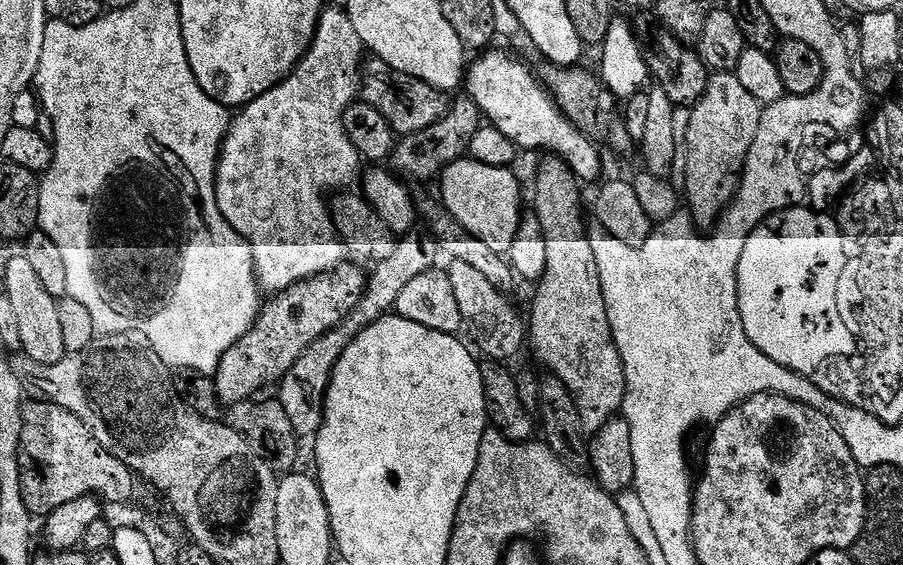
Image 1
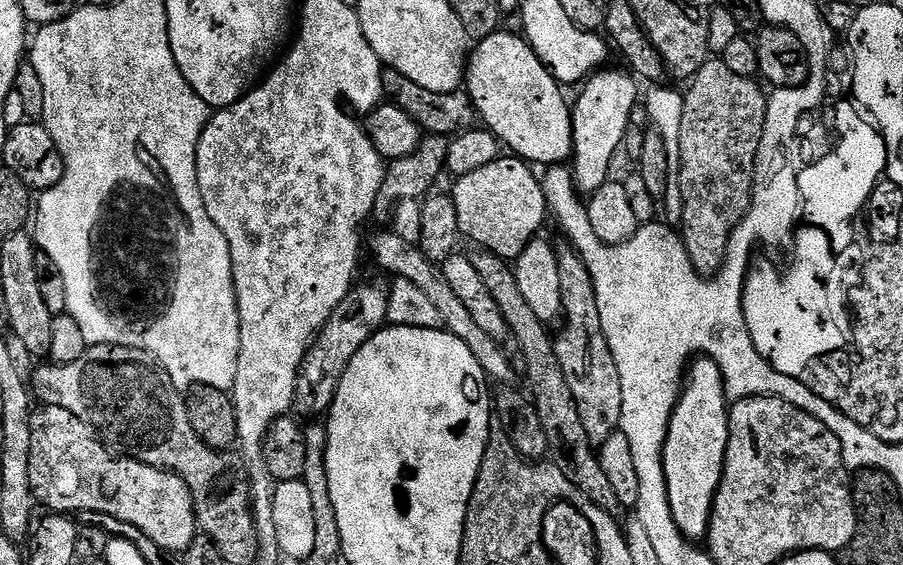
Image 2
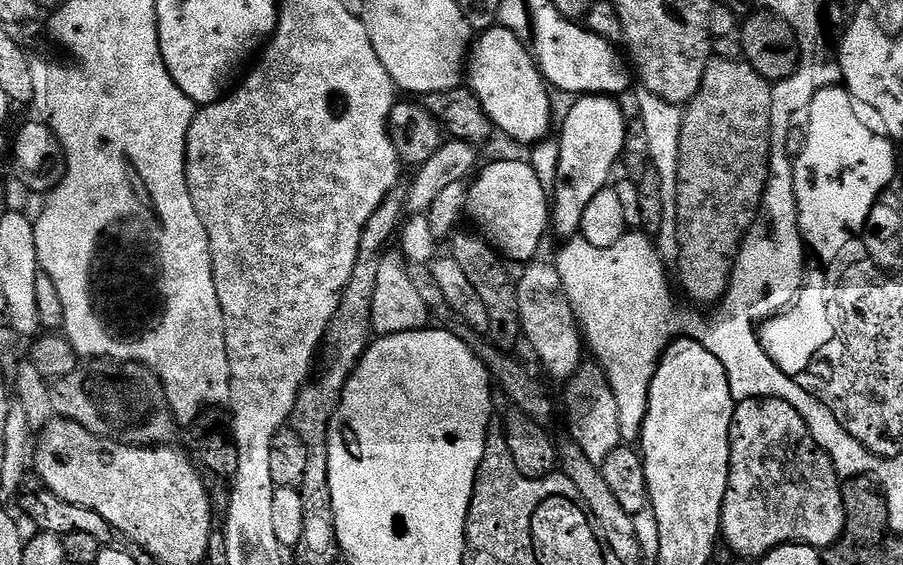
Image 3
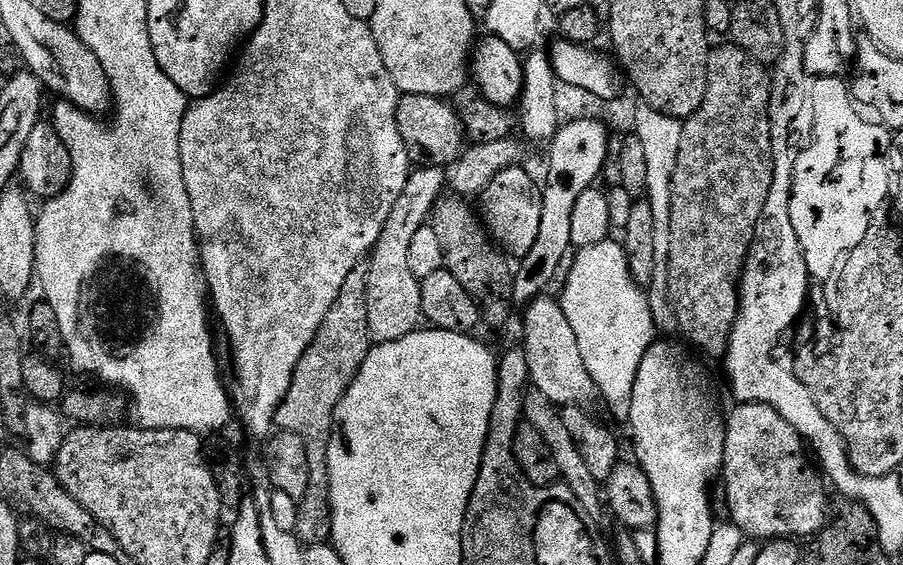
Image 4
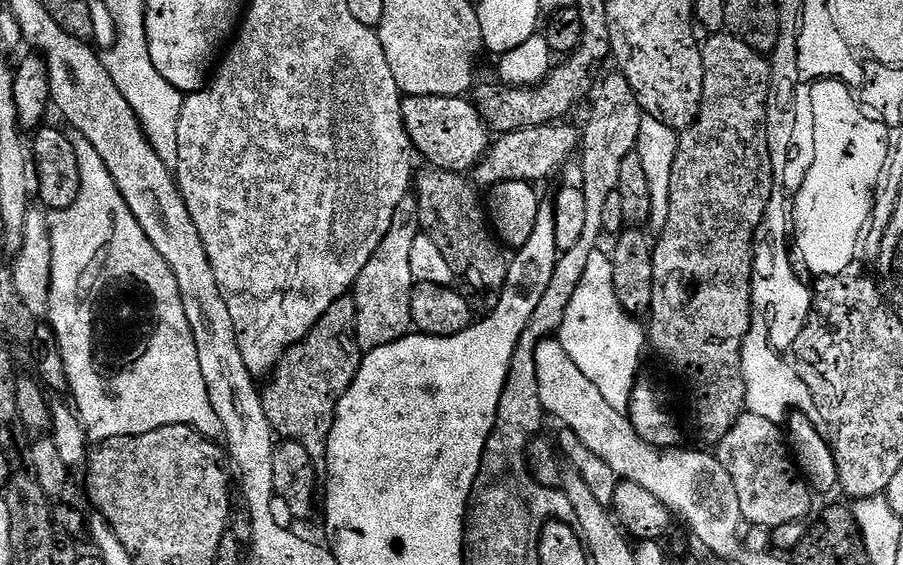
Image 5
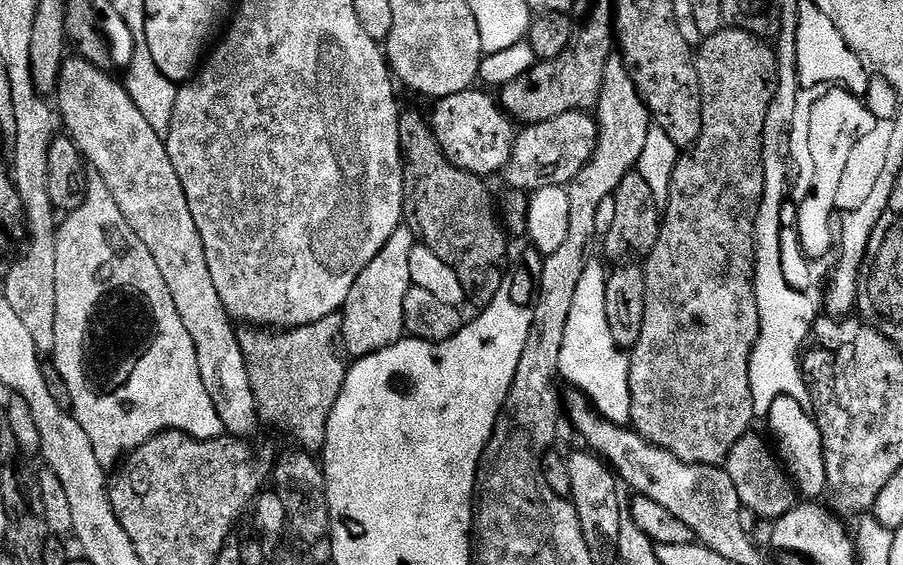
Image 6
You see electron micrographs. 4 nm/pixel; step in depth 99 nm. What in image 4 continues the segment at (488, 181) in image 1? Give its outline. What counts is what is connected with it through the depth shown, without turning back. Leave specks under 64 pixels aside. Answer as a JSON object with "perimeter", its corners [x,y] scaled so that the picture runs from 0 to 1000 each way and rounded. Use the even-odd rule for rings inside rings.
{"perimeter":[[[580,294],[556,301],[529,349],[529,381],[542,418],[564,455],[575,457],[587,450],[591,428],[596,428],[596,400],[600,400],[599,327],[589,320]]]}

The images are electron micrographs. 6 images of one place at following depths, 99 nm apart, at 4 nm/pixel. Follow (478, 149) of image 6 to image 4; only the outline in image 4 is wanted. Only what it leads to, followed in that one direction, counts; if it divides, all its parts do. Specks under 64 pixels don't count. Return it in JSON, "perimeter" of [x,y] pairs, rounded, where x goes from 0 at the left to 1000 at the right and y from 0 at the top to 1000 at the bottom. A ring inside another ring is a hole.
{"perimeter":[[[446,166],[439,189],[439,214],[453,285],[463,287],[466,297],[495,299],[516,260],[514,223],[504,189],[495,175],[472,166]]]}

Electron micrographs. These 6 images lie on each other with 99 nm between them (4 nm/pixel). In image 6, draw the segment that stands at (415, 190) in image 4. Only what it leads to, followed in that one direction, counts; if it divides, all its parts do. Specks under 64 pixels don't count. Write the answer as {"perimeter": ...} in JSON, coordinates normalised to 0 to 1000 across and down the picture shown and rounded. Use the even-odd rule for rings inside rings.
{"perimeter":[[[444,400],[436,407],[436,414],[427,421],[427,435],[414,450],[410,471],[405,471],[405,478],[396,485],[392,506],[388,506],[388,520],[379,547],[379,598],[386,632],[409,630],[449,600],[450,520],[458,506],[454,492],[454,442],[462,437],[463,419],[455,404]]]}

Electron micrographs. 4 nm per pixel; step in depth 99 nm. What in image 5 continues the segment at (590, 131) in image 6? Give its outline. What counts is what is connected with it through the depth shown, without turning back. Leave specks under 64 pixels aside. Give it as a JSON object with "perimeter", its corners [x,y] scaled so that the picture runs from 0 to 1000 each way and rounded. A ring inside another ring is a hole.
{"perimeter":[[[629,216],[606,219],[587,230],[559,234],[548,242],[540,271],[528,287],[520,312],[536,336],[544,335],[546,326],[555,326],[561,319],[565,322],[607,319],[633,274],[633,281],[639,274],[643,255],[643,235],[639,228],[637,234]]]}

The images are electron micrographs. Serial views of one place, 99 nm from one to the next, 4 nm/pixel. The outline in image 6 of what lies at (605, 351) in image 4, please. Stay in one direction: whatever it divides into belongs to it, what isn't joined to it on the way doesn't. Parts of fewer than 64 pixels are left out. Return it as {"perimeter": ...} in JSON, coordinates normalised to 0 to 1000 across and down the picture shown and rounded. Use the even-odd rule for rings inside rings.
{"perimeter":[[[653,464],[640,492],[640,515],[636,519],[636,542],[631,542],[631,570],[627,570],[627,598],[622,598],[619,664],[633,678],[632,685],[651,703],[657,722],[676,747],[699,752],[698,733],[698,630],[680,605],[676,593],[676,570],[671,570],[671,499],[673,481],[667,469]]]}

